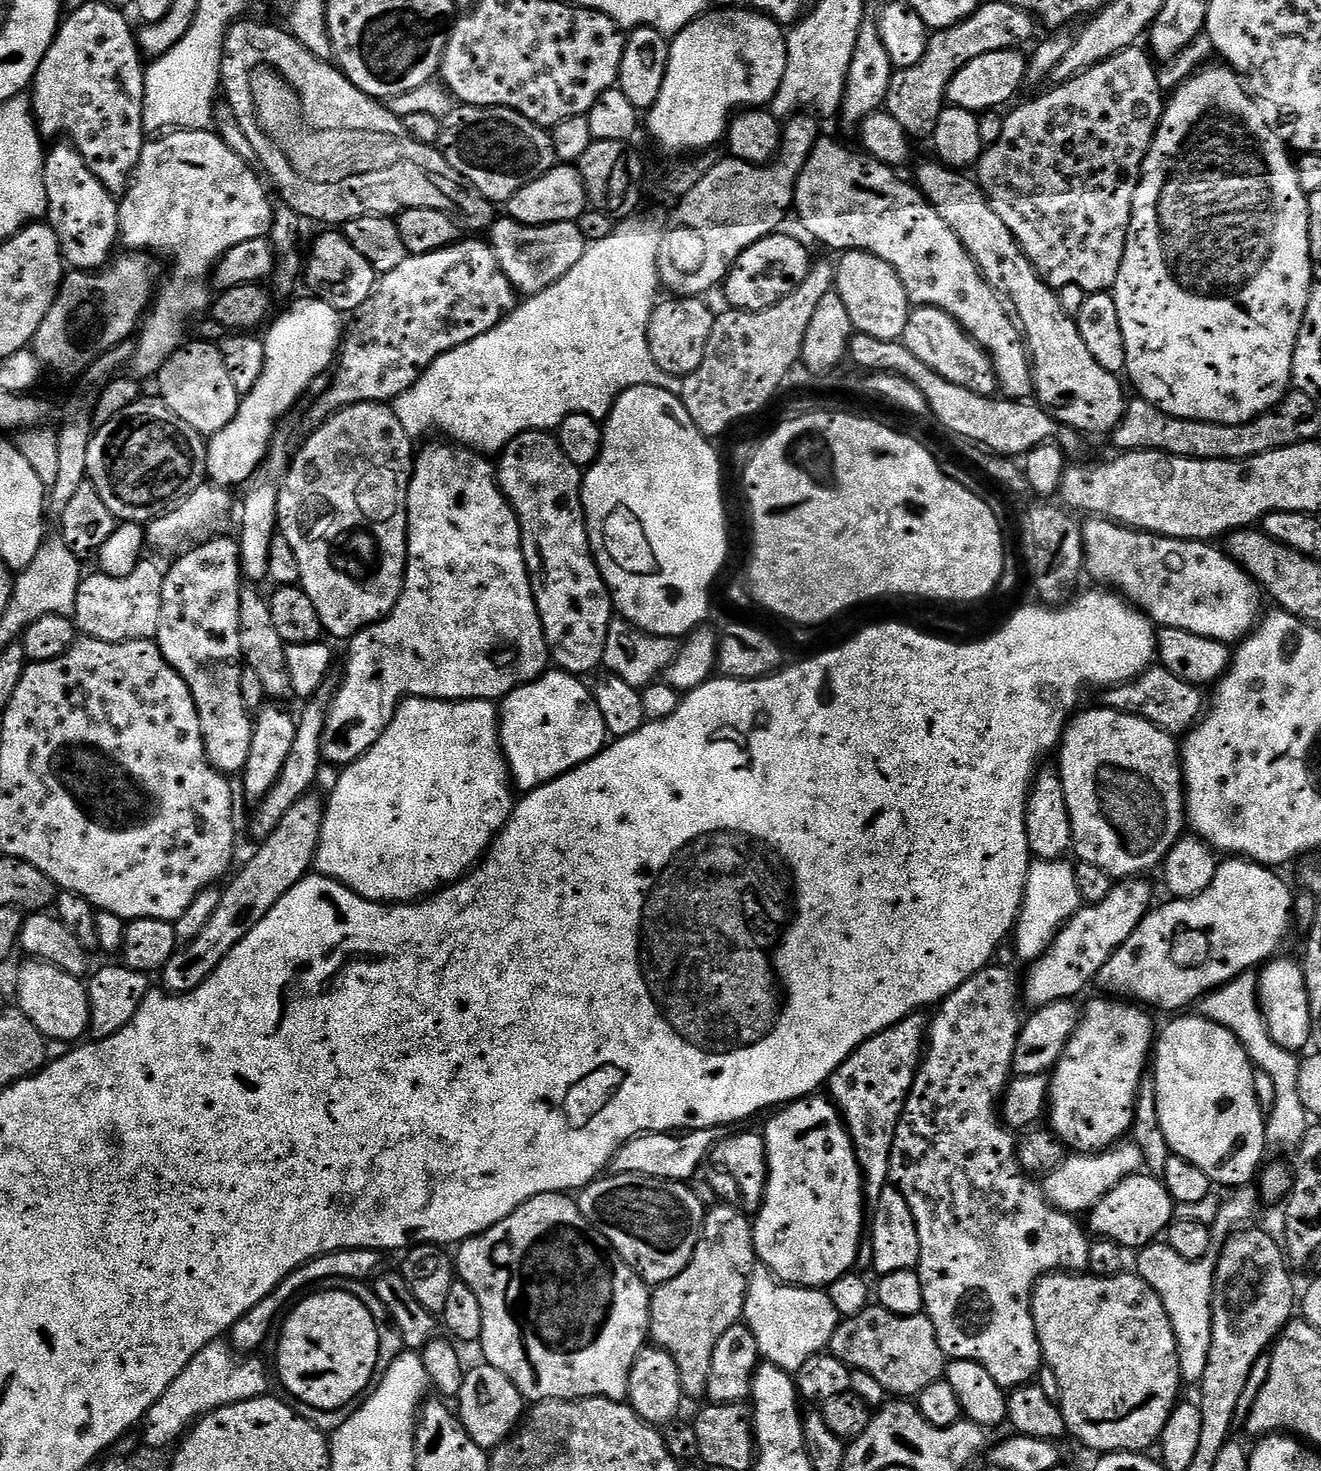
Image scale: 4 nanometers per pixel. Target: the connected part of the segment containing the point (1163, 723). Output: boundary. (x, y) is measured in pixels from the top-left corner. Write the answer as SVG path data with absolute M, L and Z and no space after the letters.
M1150 666L1135 680L1107 689L1103 693L1103 703L1119 712L1125 712L1131 716L1141 716L1164 732L1184 734L1198 723L1205 711L1206 696L1205 693L1203 696L1200 692L1203 691L1197 685L1182 682L1182 678L1174 678L1174 674L1170 674L1170 670L1159 666Z

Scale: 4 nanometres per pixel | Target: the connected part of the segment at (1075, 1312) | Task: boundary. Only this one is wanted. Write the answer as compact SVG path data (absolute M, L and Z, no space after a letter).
M1067 1271L1051 1273L1036 1281L1036 1288L1032 1292L1032 1317L1038 1334L1038 1342L1042 1353L1043 1363L1052 1371L1056 1384L1060 1387L1058 1403L1060 1413L1064 1416L1064 1426L1069 1433L1073 1432L1088 1448L1093 1448L1096 1454L1109 1452L1139 1452L1149 1451L1148 1447L1155 1445L1160 1439L1162 1430L1170 1418L1173 1408L1178 1403L1182 1381L1180 1379L1180 1359L1176 1353L1176 1335L1174 1326L1162 1306L1162 1298L1138 1274L1121 1274L1114 1278L1095 1277L1091 1274L1069 1274Z

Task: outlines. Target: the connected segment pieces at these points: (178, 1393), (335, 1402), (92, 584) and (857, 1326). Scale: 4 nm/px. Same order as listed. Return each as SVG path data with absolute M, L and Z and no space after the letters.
M223 1339L213 1340L202 1350L198 1350L198 1354L194 1354L194 1358L186 1362L186 1370L182 1370L182 1374L178 1374L178 1378L174 1378L174 1382L166 1386L166 1394L162 1394L162 1398L158 1398L154 1406L150 1406L138 1428L142 1444L163 1450L171 1449L185 1435L189 1425L208 1413L269 1395L268 1372L262 1361L252 1359L256 1358L245 1358L237 1354L231 1343Z
M324 1290L313 1291L316 1292L313 1296L305 1295L283 1317L284 1329L276 1348L276 1368L290 1395L297 1396L312 1408L328 1412L350 1403L373 1383L378 1354L382 1350L382 1332L359 1295L320 1291Z
M141 559L126 578L116 579L101 572L85 575L76 594L72 618L77 629L89 639L116 643L155 639L161 621L164 575L154 563Z
M869 1306L856 1316L845 1316L841 1319L834 1330L834 1338L830 1338L827 1351L849 1368L870 1374L870 1378L875 1378L884 1387L885 1393L896 1398L919 1397L920 1392L926 1390L926 1386L934 1386L934 1382L945 1379L946 1376L946 1357L942 1346L938 1346L934 1322L930 1322L926 1314L903 1316L879 1306Z

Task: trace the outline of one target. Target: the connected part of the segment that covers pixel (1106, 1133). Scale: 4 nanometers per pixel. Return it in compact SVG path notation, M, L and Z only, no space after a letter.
M1120 998L1100 999L1104 1000L1092 1000L1082 1008L1080 1021L1048 1082L1047 1123L1060 1141L1076 1154L1102 1152L1121 1143L1131 1133L1134 1106L1140 1086L1146 1080L1144 1067L1147 1064L1149 1067L1154 1052L1154 1028L1152 1032L1152 1020L1143 1007Z

